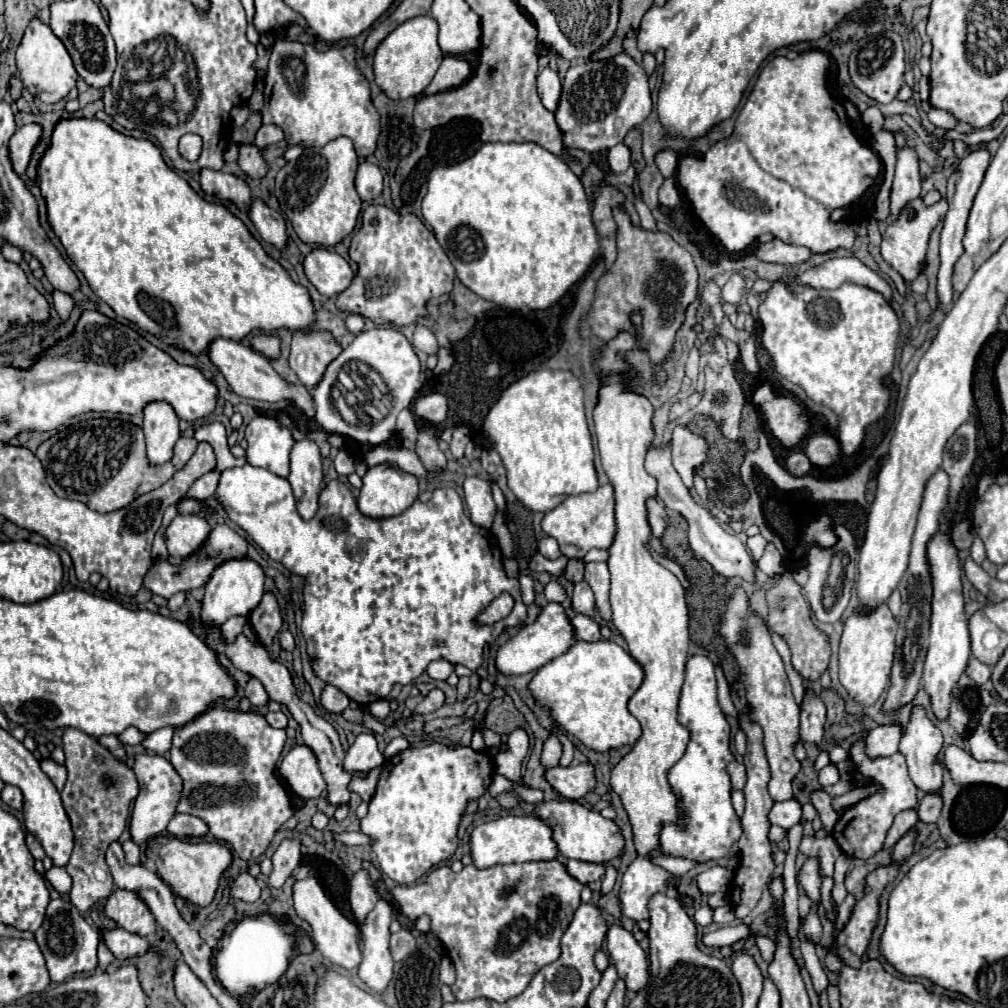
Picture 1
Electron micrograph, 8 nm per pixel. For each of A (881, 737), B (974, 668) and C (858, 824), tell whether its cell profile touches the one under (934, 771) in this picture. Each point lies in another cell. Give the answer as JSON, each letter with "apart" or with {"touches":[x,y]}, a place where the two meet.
{"A":{"touches":[899,743]},"B":"apart","C":{"touches":[907,770]}}

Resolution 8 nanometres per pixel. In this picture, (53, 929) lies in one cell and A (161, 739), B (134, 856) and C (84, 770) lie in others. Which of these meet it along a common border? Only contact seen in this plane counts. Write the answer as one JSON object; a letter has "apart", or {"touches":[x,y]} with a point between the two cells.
{"A":"apart","B":"apart","C":{"touches":[74,905]}}

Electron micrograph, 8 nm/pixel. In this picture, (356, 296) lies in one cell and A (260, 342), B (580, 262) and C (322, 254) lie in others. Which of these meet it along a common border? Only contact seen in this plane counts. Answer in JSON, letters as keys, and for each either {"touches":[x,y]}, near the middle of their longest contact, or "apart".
{"A":"apart","B":{"touches":[440,246]},"C":{"touches":[346,288]}}

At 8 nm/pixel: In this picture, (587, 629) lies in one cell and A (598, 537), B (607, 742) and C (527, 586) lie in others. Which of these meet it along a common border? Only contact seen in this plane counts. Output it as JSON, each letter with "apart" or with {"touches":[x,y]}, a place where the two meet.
{"A":"apart","B":{"touches":[589,641]},"C":"apart"}

